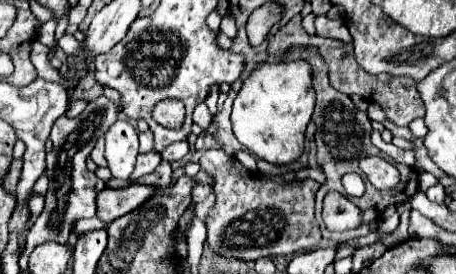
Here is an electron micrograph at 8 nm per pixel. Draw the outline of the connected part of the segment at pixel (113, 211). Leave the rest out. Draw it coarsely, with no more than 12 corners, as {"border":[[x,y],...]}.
{"border":[[129,185],[97,195],[97,217],[105,223],[135,211],[155,187]]}

